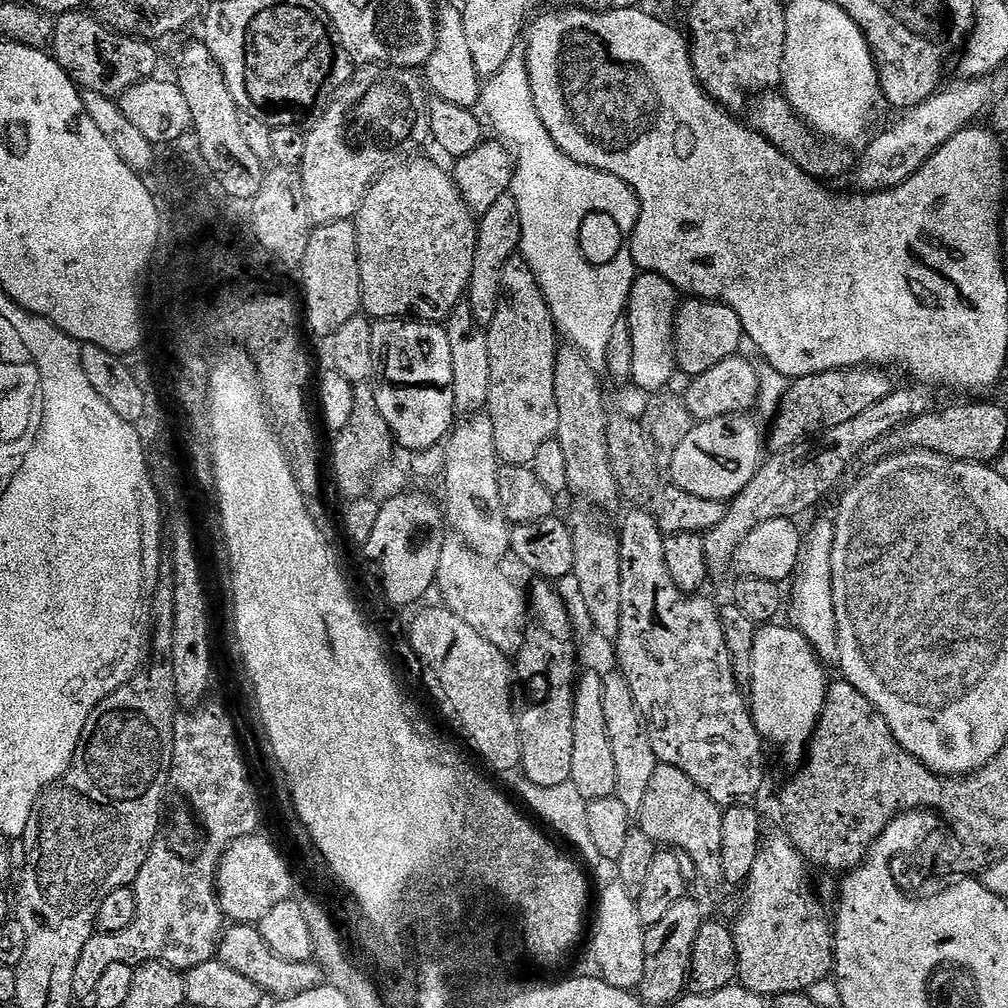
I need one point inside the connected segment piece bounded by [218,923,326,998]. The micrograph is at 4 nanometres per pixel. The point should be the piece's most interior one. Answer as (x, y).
(242, 947)

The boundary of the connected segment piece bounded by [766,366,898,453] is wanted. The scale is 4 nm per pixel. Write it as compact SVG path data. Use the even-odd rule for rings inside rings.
M861 366L859 368L835 368L832 372L819 372L809 376L797 376L791 381L788 393L780 400L780 409L772 420L772 429L766 432L766 444L772 447L773 453L787 452L798 444L803 444L809 438L815 438L821 432L834 426L842 426L842 422L850 422L850 418L858 418L866 406L874 406L882 402L896 387L898 380L891 376L889 369L884 366Z

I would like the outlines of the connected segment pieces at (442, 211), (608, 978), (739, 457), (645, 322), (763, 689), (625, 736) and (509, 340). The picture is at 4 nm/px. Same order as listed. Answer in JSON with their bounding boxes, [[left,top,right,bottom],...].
[[354,159,478,322],[592,882,646,990],[670,414,762,501],[626,272,678,394],[750,622,829,766],[603,670,657,818],[486,258,558,465]]

